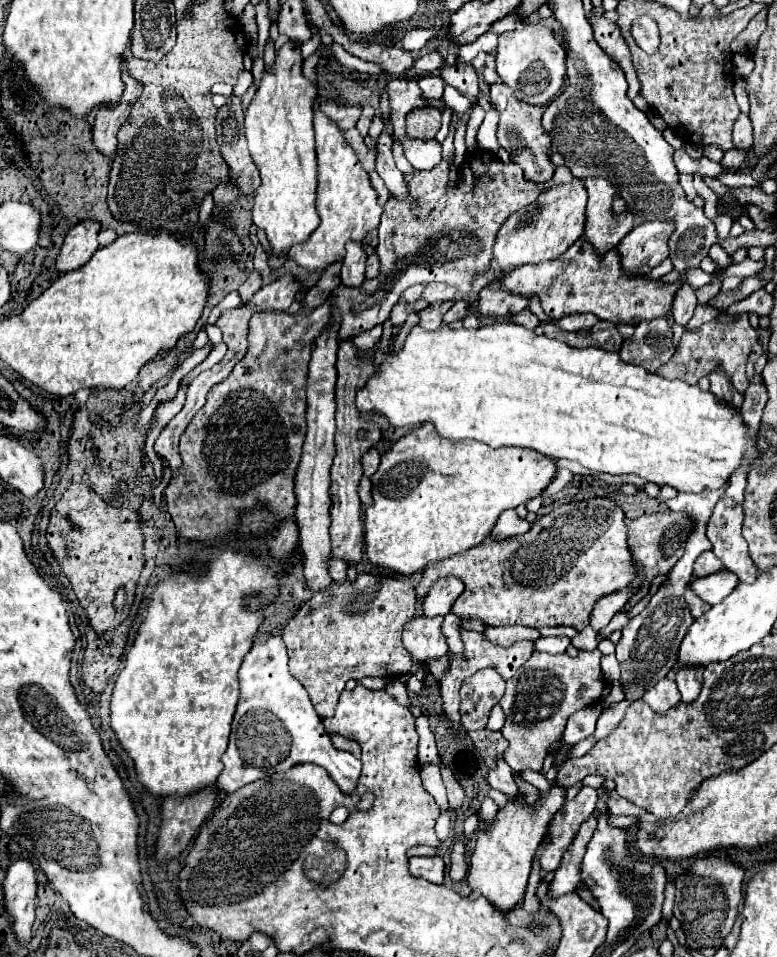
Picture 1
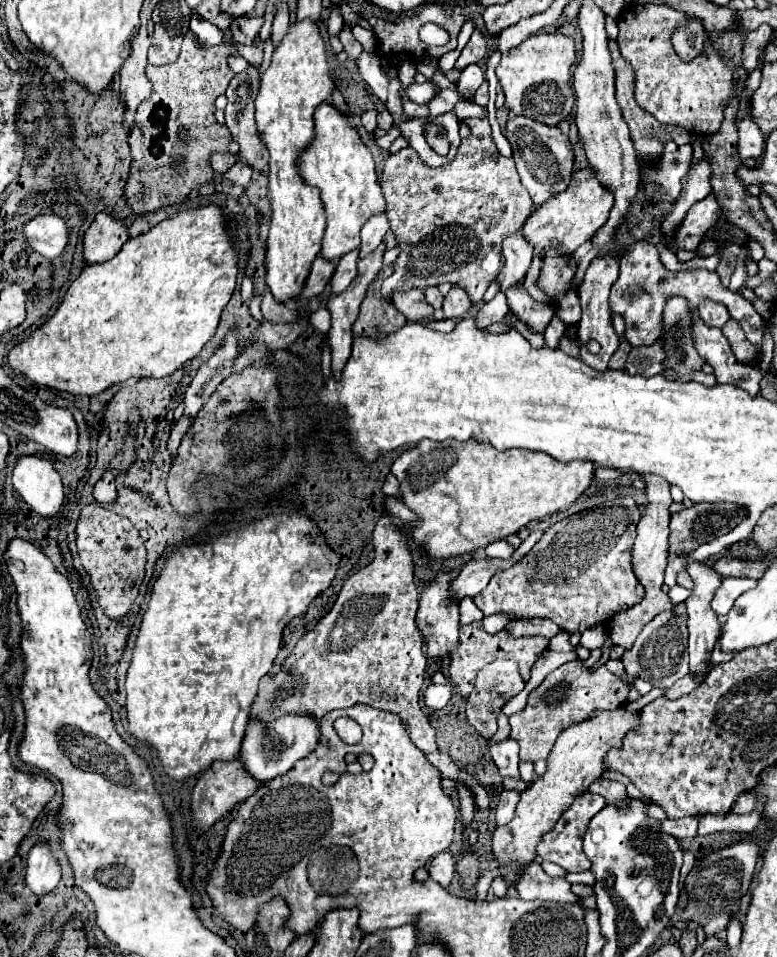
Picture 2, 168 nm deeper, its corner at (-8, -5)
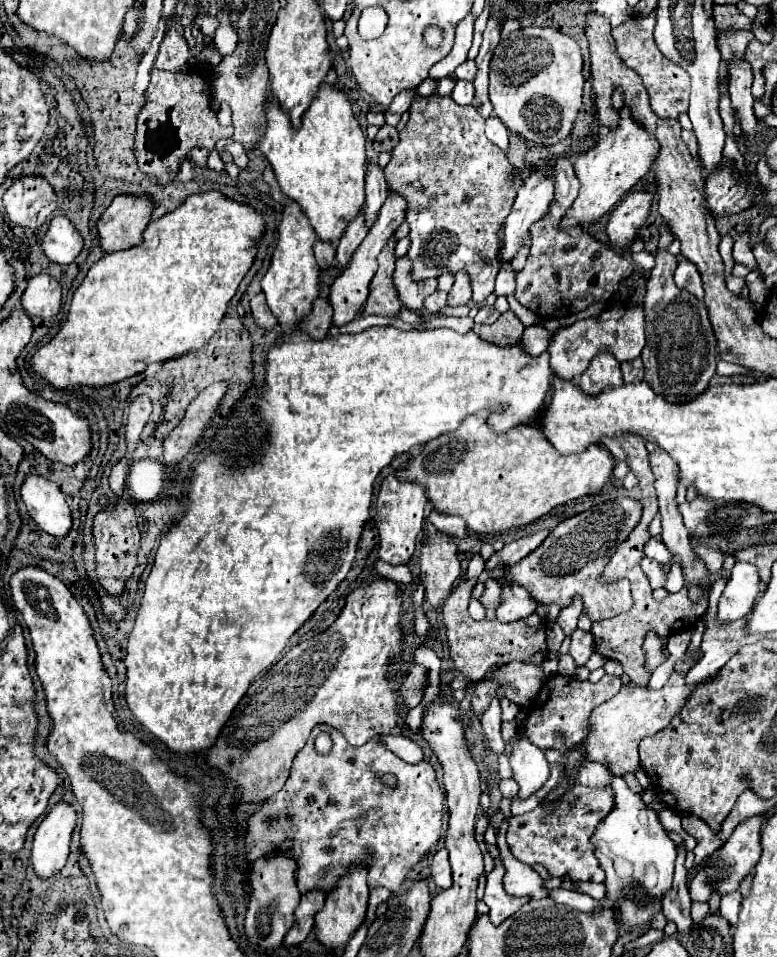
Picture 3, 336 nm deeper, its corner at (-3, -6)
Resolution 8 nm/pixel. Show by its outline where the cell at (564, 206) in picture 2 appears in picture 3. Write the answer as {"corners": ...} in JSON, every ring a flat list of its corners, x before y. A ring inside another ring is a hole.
{"corners":[[624,108,618,130,606,132,594,148,586,154,578,156,574,162,576,178,580,180,580,194,566,210,560,228,570,226,588,226,598,222,606,212,610,212,636,184,638,180,650,170,654,158,658,154,658,142,648,134,640,124,634,122,628,108]]}

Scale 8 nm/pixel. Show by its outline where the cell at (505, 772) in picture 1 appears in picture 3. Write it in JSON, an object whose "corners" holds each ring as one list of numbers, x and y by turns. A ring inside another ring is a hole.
{"corners":[[494,698,480,720,482,728,484,728,484,736,488,740,488,746,496,756,500,756,504,752,504,746,506,746,502,740,502,734,500,734,500,714,502,714,500,698]]}

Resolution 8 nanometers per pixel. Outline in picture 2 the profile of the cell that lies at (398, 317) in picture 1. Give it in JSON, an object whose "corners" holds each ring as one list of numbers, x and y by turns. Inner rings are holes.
{"corners":[[425,289,393,291,391,301,407,317,407,321,421,321,433,317,433,307,425,301]]}

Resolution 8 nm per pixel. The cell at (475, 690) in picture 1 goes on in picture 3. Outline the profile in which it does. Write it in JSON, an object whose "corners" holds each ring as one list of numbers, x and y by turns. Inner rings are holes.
{"corners":[[508,662,492,672,492,676,482,678,474,686,472,696,472,712,476,718,482,718,482,714,488,710,492,698,504,696,508,700,516,700,518,706,530,706,532,698,540,692,540,686,544,686,544,672,540,666,528,664,528,662]]}

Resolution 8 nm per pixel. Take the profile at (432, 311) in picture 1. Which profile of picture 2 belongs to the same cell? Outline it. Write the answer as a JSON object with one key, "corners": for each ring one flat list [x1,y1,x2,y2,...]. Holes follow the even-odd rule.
{"corners":[[453,285,451,291,447,293,445,297,445,303,443,303,443,313,445,313,445,319,455,319,455,317,463,317,469,309,471,309,471,301,469,301,469,295,465,293,465,289,461,289,459,285]]}

